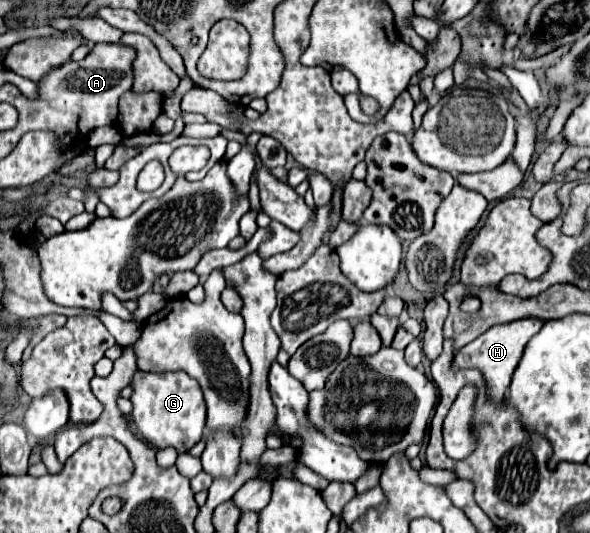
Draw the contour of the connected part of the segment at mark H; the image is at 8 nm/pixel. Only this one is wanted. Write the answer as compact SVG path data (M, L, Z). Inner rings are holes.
M527 317L527 319L519 319L519 321L511 321L505 325L493 325L489 331L485 331L483 335L479 335L475 341L467 343L463 349L459 349L459 357L455 359L457 367L465 367L465 365L477 365L477 369L481 369L485 373L485 379L489 381L489 393L493 393L493 397L503 399L511 379L513 379L513 371L517 369L517 363L521 361L523 349L529 343L529 339L541 331L541 327L545 325L545 321L535 319L535 317Z

